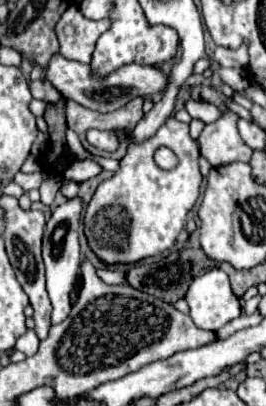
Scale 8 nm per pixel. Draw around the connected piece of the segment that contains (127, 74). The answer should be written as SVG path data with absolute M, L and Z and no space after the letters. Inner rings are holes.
M59 53L53 55L47 71L45 71L45 79L65 97L71 101L77 101L79 105L99 111L99 113L107 113L107 111L115 111L123 105L127 105L131 99L135 97L149 97L155 93L163 93L169 85L169 75L163 73L159 67L145 67L145 65L123 65L119 71L113 71L107 79L91 79L89 67L83 63L75 63L69 59L63 59Z

